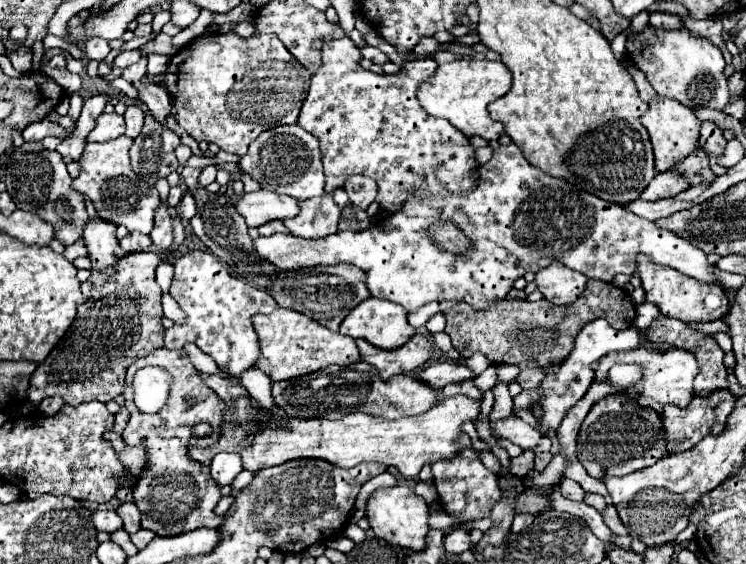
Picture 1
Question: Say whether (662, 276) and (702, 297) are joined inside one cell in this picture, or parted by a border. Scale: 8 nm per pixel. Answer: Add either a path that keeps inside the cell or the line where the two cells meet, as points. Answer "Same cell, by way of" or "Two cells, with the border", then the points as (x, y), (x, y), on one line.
Same cell, by way of (679, 299)

